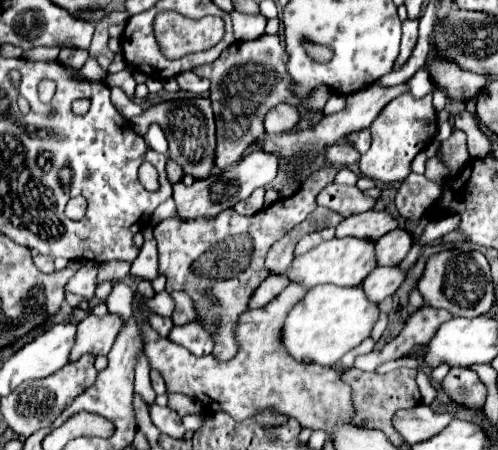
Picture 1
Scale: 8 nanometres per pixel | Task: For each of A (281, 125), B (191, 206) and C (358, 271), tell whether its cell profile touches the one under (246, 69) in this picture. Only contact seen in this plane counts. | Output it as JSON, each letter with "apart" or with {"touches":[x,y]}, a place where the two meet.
{"A":{"touches":[265,115]},"B":{"touches":[239,160]},"C":"apart"}

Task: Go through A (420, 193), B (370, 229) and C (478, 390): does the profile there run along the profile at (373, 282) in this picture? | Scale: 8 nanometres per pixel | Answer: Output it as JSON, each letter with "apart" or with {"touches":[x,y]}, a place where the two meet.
{"A":"apart","B":"apart","C":"apart"}

